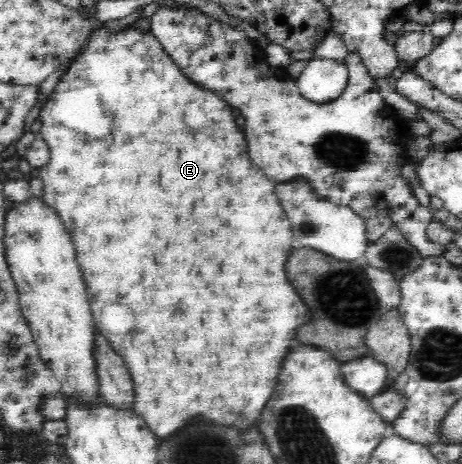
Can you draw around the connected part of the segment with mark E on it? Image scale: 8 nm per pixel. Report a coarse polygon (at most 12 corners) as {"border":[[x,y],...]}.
{"border":[[103,22],[42,198],[163,441],[239,430],[307,306],[231,106]]}

